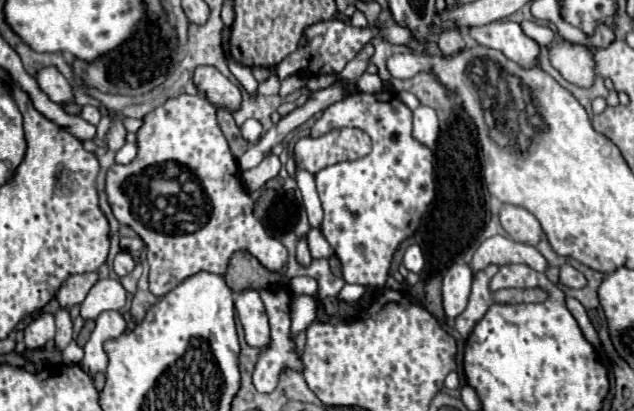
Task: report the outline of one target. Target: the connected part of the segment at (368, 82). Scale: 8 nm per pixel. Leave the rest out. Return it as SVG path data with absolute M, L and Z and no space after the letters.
M364 75L356 85L364 93L378 93L378 91L382 91L382 81L376 75Z

